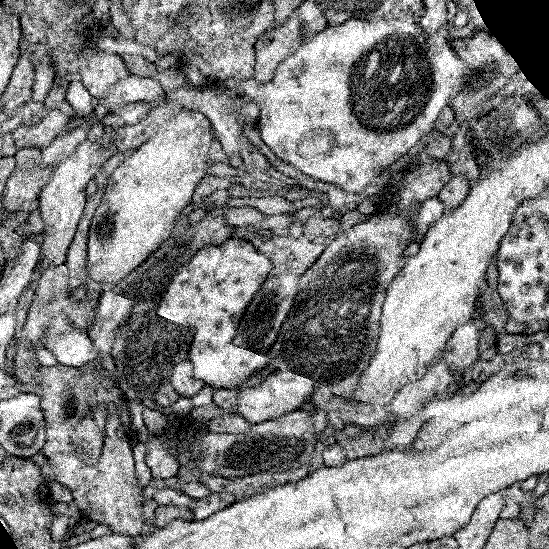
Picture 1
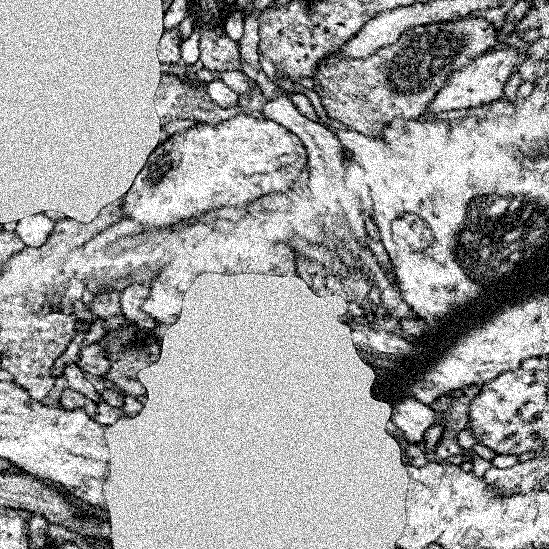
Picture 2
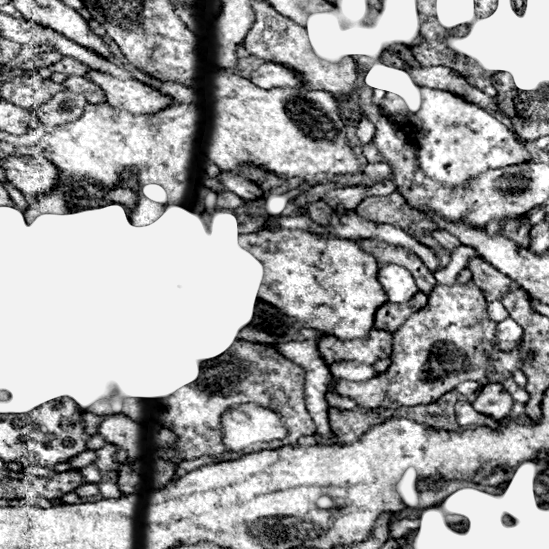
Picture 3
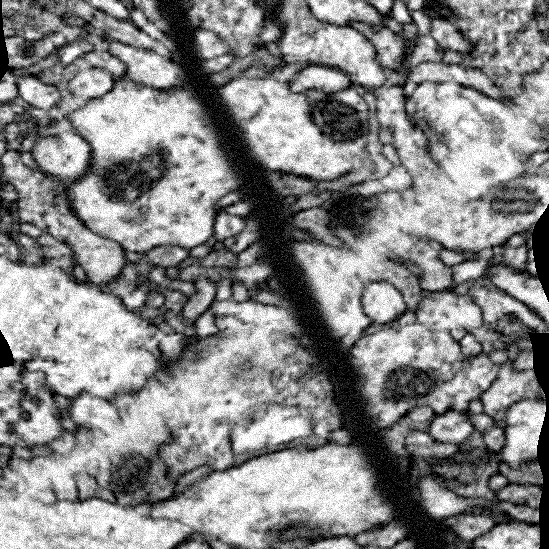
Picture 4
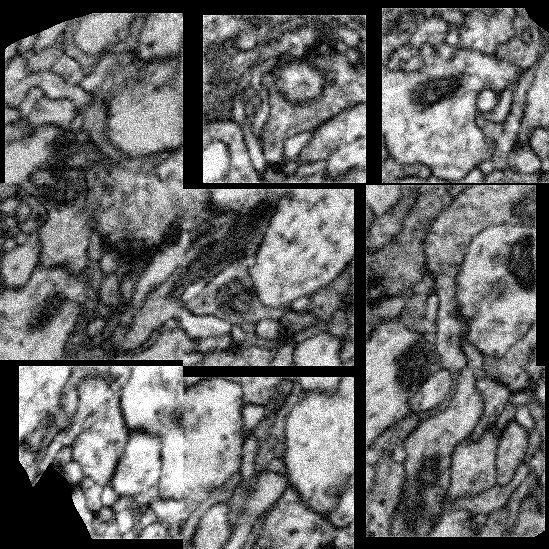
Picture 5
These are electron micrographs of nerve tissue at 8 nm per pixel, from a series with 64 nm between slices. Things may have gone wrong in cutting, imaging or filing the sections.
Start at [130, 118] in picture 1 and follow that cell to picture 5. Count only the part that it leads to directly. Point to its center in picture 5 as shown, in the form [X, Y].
[430, 394]

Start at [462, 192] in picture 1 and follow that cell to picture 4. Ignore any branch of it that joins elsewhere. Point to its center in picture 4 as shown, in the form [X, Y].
[102, 259]

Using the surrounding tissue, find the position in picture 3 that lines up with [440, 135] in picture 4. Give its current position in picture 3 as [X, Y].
[412, 132]

